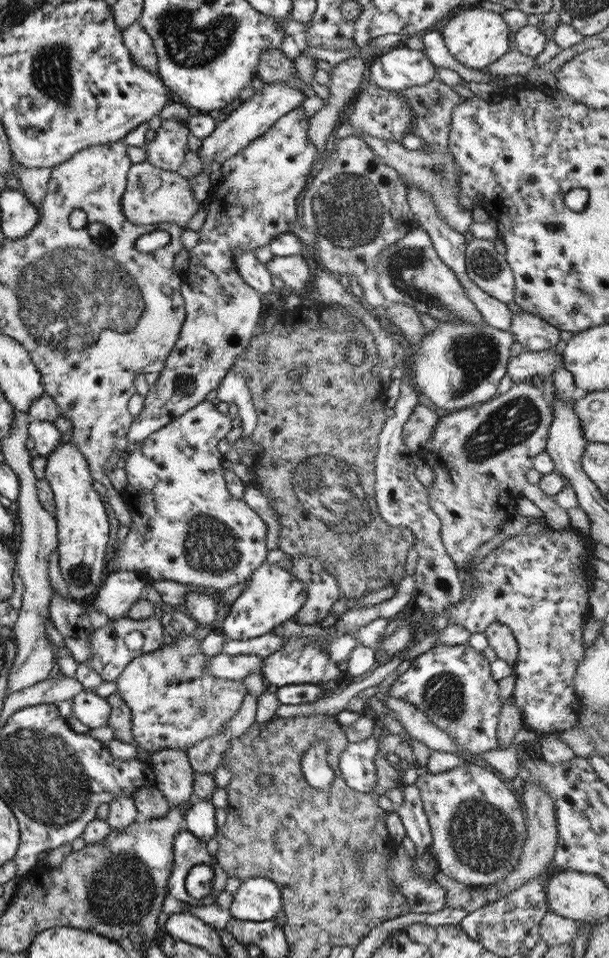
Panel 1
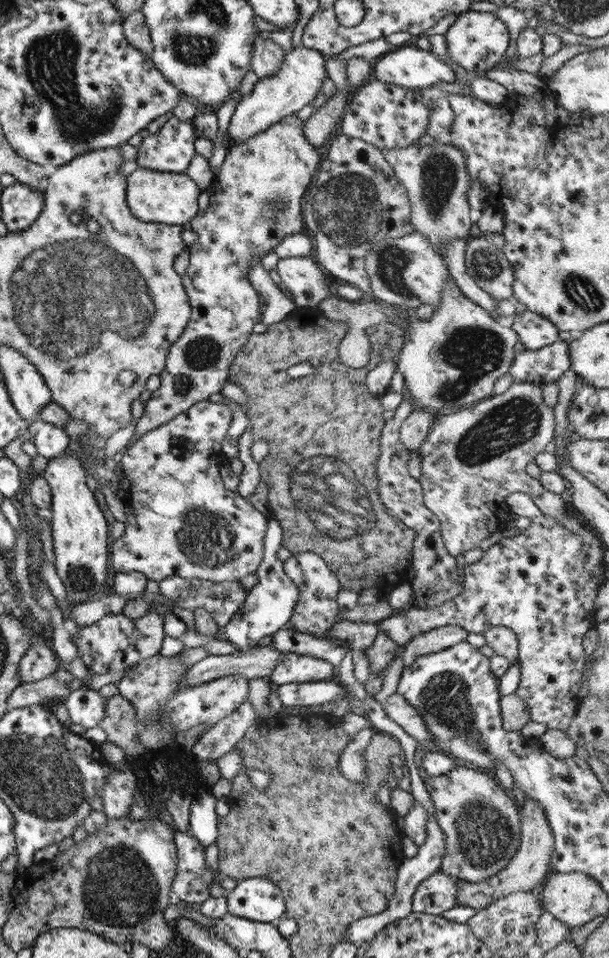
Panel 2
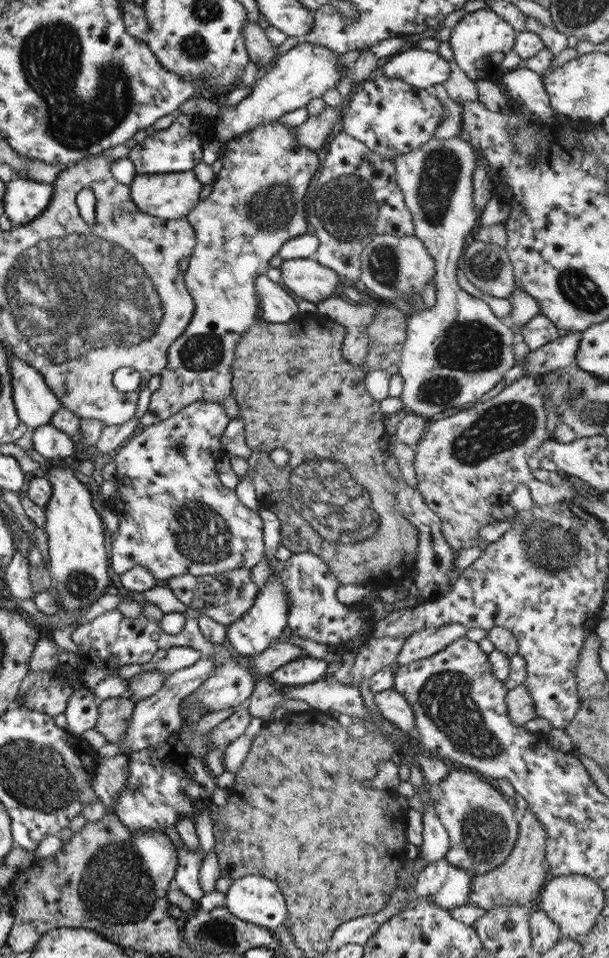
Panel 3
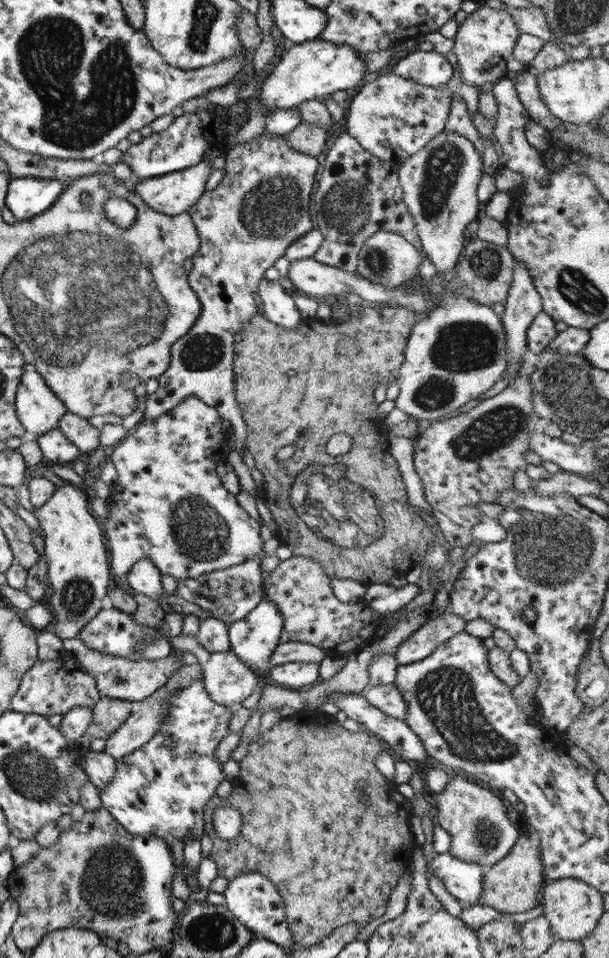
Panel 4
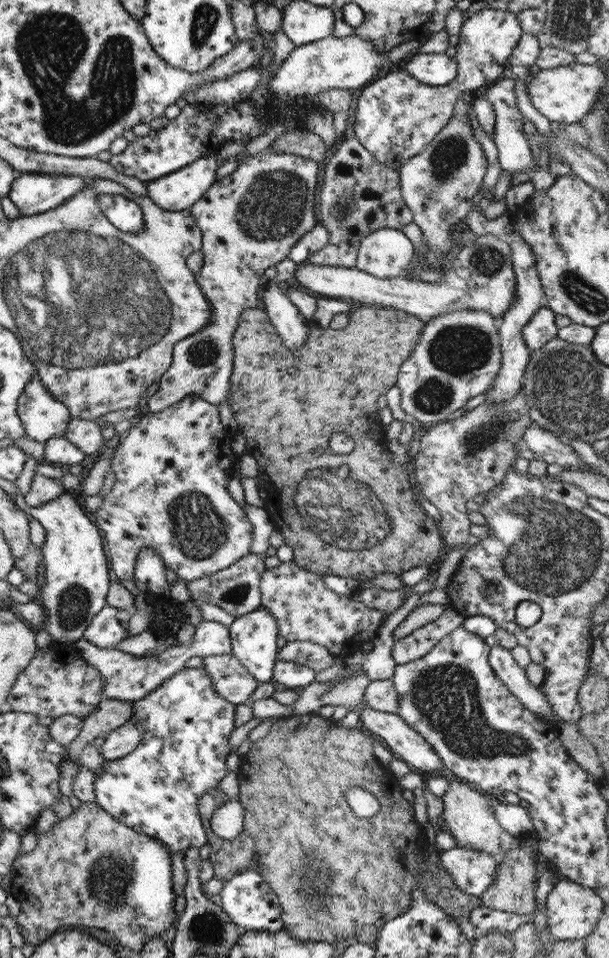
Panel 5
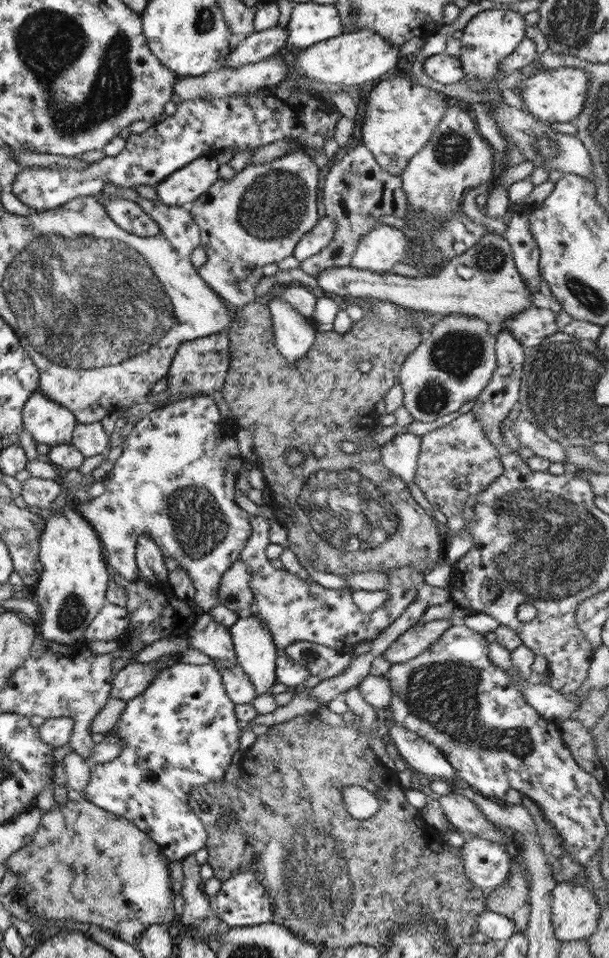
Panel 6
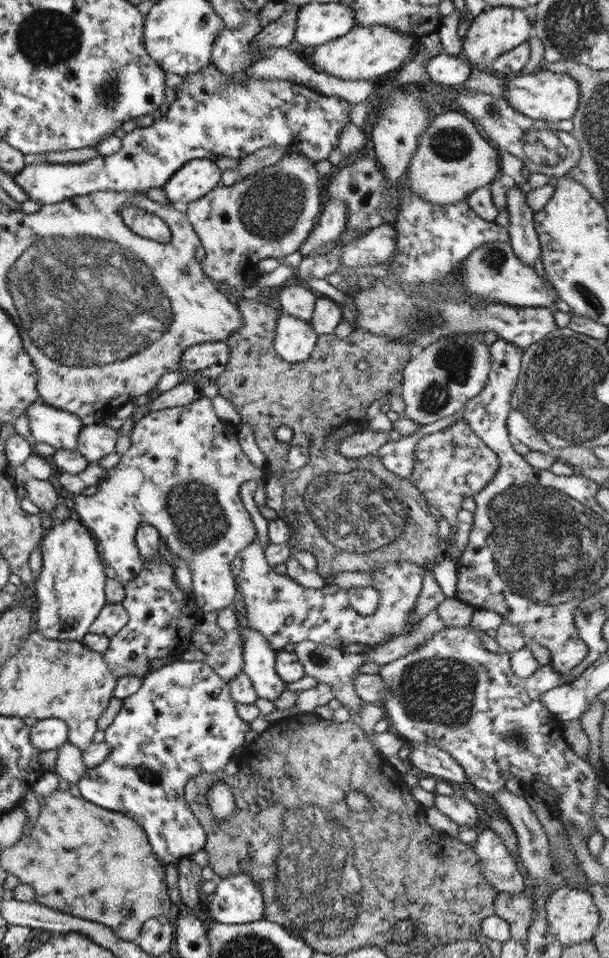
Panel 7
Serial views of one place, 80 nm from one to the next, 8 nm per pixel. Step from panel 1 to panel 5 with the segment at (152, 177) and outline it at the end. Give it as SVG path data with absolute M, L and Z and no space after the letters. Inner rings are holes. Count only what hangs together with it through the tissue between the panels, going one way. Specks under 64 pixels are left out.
M209 153L160 179L144 183L146 196L169 212L188 209L214 183L216 158Z

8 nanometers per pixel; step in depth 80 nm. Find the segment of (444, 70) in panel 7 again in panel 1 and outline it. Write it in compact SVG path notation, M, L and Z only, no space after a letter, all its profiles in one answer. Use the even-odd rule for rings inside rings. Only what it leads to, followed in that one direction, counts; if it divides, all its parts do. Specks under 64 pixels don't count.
M395 47L378 52L370 63L369 76L374 86L402 91L437 78L434 67L422 51Z

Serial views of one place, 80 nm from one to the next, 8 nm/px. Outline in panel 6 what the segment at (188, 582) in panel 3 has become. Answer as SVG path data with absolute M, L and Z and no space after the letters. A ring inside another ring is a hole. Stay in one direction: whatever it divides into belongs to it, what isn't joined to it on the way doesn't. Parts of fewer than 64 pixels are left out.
M238 558L224 573L217 588L218 604L239 614L254 602L249 588L248 566Z

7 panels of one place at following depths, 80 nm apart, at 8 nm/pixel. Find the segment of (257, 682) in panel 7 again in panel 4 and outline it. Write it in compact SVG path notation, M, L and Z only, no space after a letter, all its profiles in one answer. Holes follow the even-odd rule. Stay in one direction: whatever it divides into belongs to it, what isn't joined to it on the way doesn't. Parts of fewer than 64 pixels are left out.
M262 599L241 620L236 620L228 625L230 650L243 664L249 665L249 670L253 668L253 672L257 674L258 678L264 677L270 668L269 655L283 639L282 626L283 621L278 606L269 600Z

